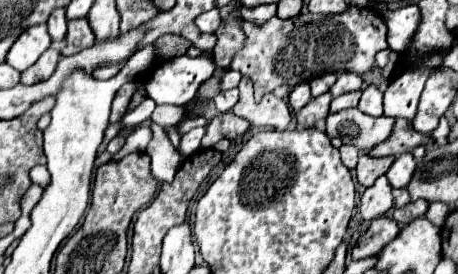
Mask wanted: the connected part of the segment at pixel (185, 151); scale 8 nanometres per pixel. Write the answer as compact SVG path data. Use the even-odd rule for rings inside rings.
M193 128L191 132L183 134L177 152L179 152L183 158L189 158L191 154L195 154L195 152L201 148L201 138L203 138L203 134L205 134L205 128Z

